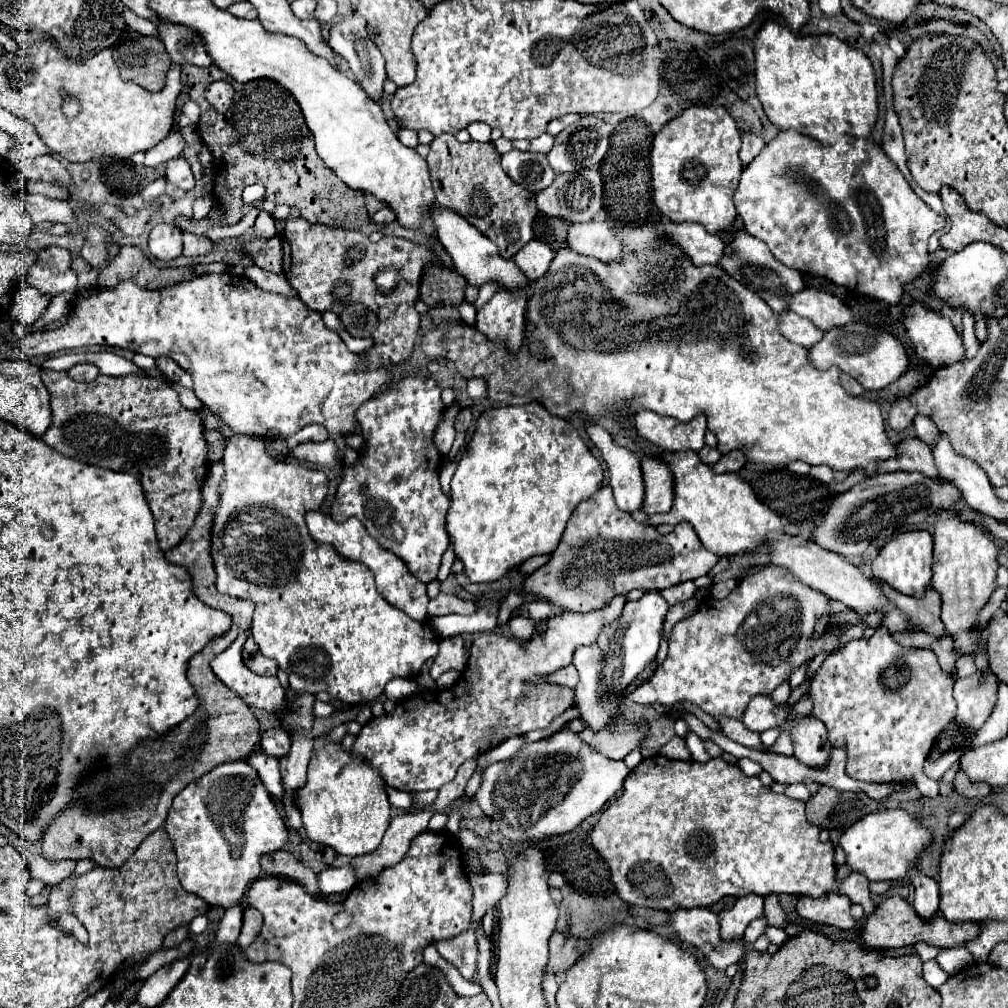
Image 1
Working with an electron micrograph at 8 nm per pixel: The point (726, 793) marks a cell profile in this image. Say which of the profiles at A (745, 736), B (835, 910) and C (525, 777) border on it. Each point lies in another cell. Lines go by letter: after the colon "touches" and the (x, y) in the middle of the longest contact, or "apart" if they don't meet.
A: apart
B: touches (831, 891)
C: touches (622, 786)

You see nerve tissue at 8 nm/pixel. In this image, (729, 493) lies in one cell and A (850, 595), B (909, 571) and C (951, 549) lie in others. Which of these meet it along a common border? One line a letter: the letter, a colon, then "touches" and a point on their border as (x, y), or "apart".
A: touches (772, 532)
B: apart
C: apart

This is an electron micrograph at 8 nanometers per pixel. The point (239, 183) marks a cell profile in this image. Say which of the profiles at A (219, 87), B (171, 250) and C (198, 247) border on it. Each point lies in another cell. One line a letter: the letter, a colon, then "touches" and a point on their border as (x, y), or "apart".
A: touches (211, 104)
B: touches (180, 227)
C: touches (194, 234)

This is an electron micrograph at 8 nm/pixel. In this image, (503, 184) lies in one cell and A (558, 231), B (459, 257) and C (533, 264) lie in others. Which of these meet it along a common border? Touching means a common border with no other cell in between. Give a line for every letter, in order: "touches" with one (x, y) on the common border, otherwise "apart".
A: touches (532, 224)
B: touches (475, 228)
C: touches (521, 248)

